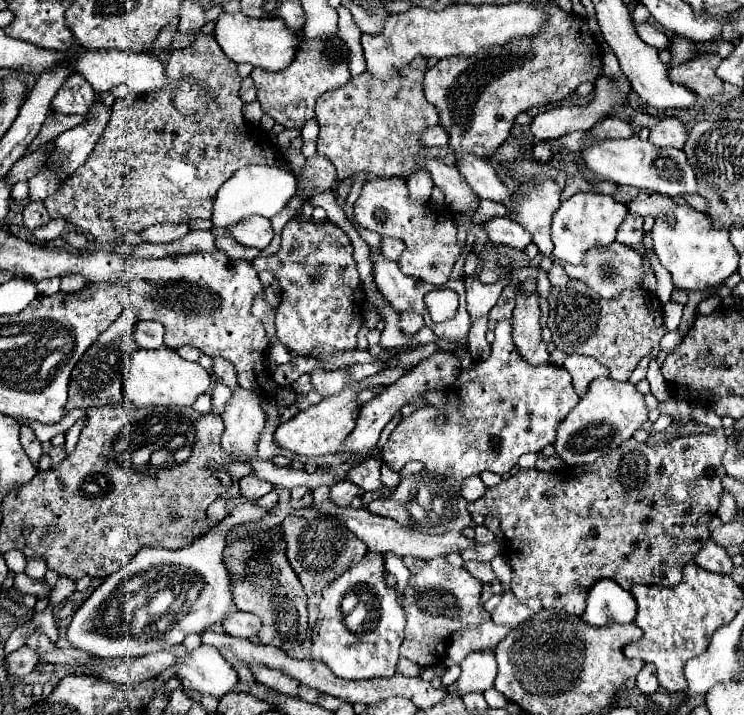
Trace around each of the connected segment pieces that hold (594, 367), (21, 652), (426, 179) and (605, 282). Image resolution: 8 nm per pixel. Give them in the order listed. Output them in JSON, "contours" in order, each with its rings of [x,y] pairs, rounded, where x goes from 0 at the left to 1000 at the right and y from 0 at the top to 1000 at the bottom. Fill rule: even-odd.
{"contours":[[[[767,495],[767,498],[762,498],[757,512],[770,526],[770,543],[778,554],[784,554],[789,548],[789,540],[794,531],[800,531],[805,526],[819,526],[819,517],[810,509],[805,509],[797,498]]],[[[31,903],[31,906],[9,915],[9,920],[7,920],[7,937],[15,945],[31,948],[31,945],[36,945],[44,937],[44,931],[50,926],[52,926],[52,917],[42,906]]],[[[560,238],[547,249],[547,260],[550,260],[550,271],[558,280],[574,280],[579,274],[582,266],[582,252],[579,243],[574,243],[571,238]]],[[[824,338],[819,344],[794,347],[786,355],[786,364],[778,372],[770,372],[770,369],[762,369],[762,366],[751,366],[751,369],[759,372],[759,380],[765,383],[765,389],[786,394],[808,417],[827,417],[827,411],[832,411],[840,403],[862,400],[862,383],[864,383],[862,366],[864,366],[864,361],[859,355],[853,355],[853,350],[848,350],[845,344],[837,344],[832,338]]]]}

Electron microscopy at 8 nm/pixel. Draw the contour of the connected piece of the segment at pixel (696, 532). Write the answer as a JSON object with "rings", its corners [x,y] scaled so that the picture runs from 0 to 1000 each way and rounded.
{"rings":[[[974,599],[905,613],[883,624],[843,615],[832,629],[802,641],[797,649],[776,655],[757,652],[746,660],[700,655],[698,663],[684,671],[655,683],[655,691],[644,697],[644,702],[630,705],[630,716],[671,724],[681,761],[676,778],[690,800],[687,828],[692,828],[695,836],[722,834],[735,853],[759,853],[770,862],[781,862],[789,848],[789,831],[805,811],[821,808],[840,825],[848,825],[853,817],[905,820],[918,808],[918,792],[929,786],[945,758],[953,755],[950,736],[972,691],[969,669],[974,657],[969,638],[974,627]]]}

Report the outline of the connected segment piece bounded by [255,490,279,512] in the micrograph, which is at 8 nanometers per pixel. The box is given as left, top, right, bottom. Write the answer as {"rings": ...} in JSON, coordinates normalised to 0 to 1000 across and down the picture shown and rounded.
{"rings":[[[367,685],[367,688],[362,688],[359,694],[348,697],[343,705],[345,705],[345,708],[351,708],[351,710],[356,710],[359,716],[370,716],[370,708],[375,705],[375,694],[372,694],[372,688]]]}

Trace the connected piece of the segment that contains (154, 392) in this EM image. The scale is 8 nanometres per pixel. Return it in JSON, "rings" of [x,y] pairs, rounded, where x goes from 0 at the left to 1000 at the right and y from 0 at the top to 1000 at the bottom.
{"rings":[[[216,484],[211,490],[181,490],[173,519],[165,523],[165,555],[179,568],[259,568],[267,551],[278,548],[284,526],[265,506],[246,503],[235,490]]]}

